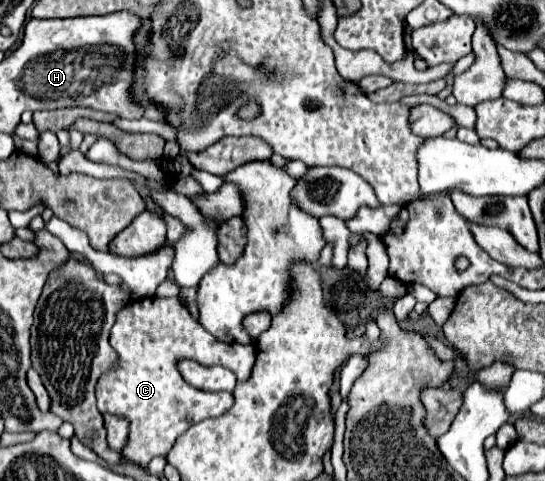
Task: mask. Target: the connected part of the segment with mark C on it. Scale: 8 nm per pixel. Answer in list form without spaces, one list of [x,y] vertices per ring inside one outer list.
[[[149,296],[149,298],[139,298],[139,300],[129,302],[125,308],[119,310],[109,338],[111,338],[111,346],[119,358],[117,358],[115,368],[105,372],[95,386],[97,408],[101,412],[123,414],[123,416],[131,418],[131,436],[129,436],[129,446],[127,446],[125,454],[135,462],[149,462],[155,456],[167,458],[175,440],[183,432],[187,432],[193,424],[197,424],[205,418],[221,416],[233,404],[231,392],[203,392],[203,390],[189,386],[177,370],[177,360],[189,356],[203,366],[215,366],[215,364],[225,366],[235,374],[237,382],[249,380],[249,374],[255,364],[255,346],[251,346],[251,344],[247,344],[247,346],[223,344],[223,342],[215,340],[209,332],[205,332],[205,328],[201,328],[201,324],[191,316],[191,312],[181,304],[179,298]]]

